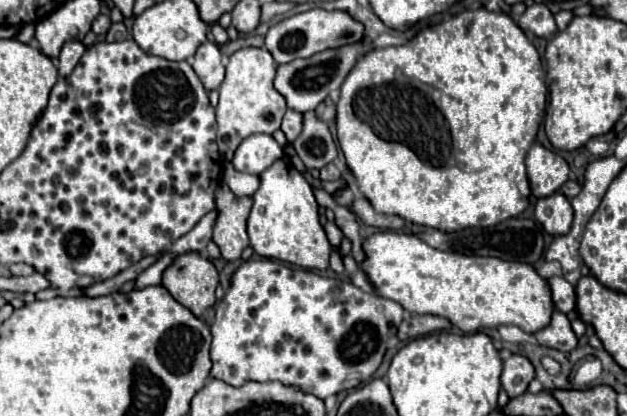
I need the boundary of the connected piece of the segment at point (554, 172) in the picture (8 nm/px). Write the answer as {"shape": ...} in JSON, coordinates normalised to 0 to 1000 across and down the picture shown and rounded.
{"shape":[[[852,341],[839,375],[839,409],[848,466],[855,476],[868,476],[871,466],[884,466],[906,433],[906,394],[903,385],[868,356],[861,341]]]}

